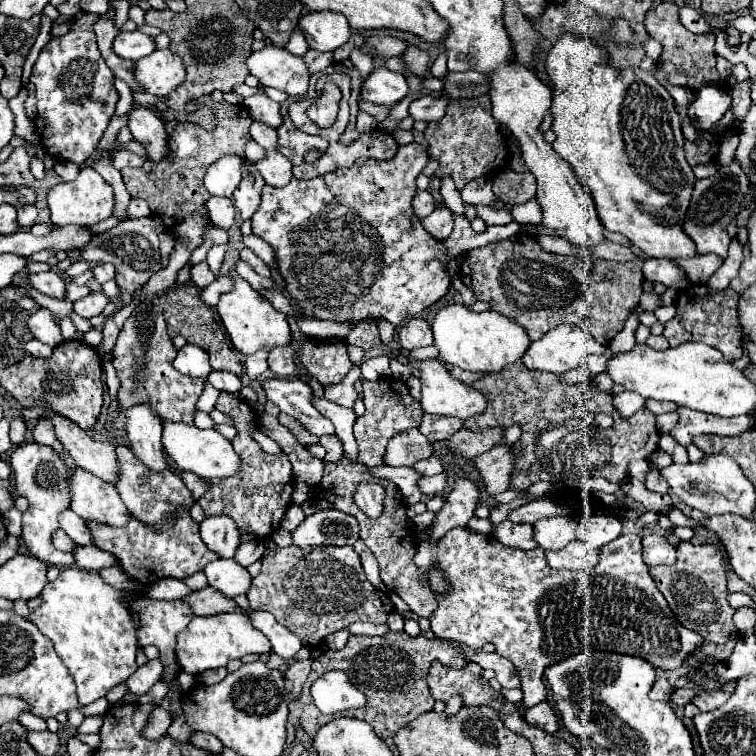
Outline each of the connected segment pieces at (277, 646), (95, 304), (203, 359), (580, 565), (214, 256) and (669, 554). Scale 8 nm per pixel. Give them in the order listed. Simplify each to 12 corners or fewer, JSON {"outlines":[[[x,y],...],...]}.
{"outlines":[[[249,612],[281,658],[293,658],[301,640],[273,614]],[[101,292],[73,304],[75,314],[89,318],[101,314],[109,298]],[[185,344],[173,360],[181,374],[203,378],[211,372],[209,354]],[[581,540],[545,552],[557,570],[593,570],[599,550]],[[227,244],[213,246],[207,252],[207,264],[219,276]],[[661,534],[641,540],[647,566],[675,564],[675,546]]]}

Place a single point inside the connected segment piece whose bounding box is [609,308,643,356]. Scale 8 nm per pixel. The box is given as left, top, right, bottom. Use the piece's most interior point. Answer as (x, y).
(625, 340)

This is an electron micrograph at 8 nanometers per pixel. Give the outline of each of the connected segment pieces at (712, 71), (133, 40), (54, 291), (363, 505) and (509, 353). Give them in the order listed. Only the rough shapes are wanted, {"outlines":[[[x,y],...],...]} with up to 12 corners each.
{"outlines":[[[671,2],[651,8],[645,30],[673,86],[719,84],[715,34],[693,34]],[[119,32],[113,52],[125,60],[139,60],[155,50],[151,36]],[[55,272],[27,274],[27,284],[65,300],[65,282]],[[359,484],[357,506],[377,518],[385,490],[379,484]],[[463,304],[437,312],[445,362],[497,374],[531,344],[525,328]]]}

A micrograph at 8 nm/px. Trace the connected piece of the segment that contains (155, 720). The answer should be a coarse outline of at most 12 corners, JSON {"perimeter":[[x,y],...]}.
{"perimeter":[[161,706],[151,712],[143,736],[159,740],[171,724]]}

